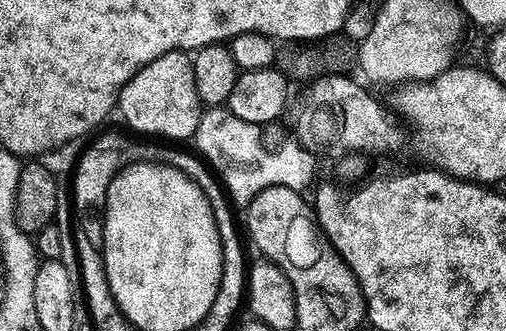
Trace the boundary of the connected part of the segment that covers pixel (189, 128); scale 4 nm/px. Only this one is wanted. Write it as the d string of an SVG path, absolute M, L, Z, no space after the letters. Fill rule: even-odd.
M168 52L163 58L155 58L155 62L147 62L147 66L143 66L143 70L136 72L121 88L116 111L121 112L127 127L149 136L145 138L181 142L177 140L196 137L203 105L195 90L195 70L190 53Z

